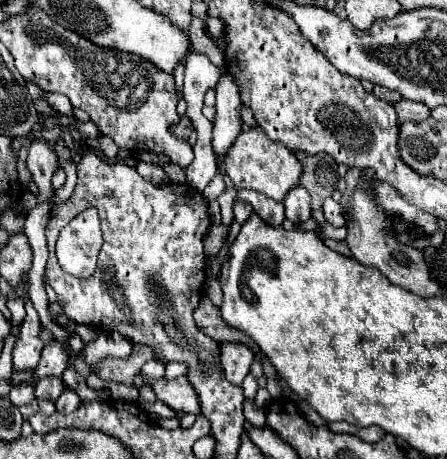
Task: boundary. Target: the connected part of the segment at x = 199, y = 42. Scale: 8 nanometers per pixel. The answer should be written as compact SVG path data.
M193 16L189 30L192 47L198 52L204 53L215 66L223 67L225 65L225 56L208 36L205 28L205 22Z

